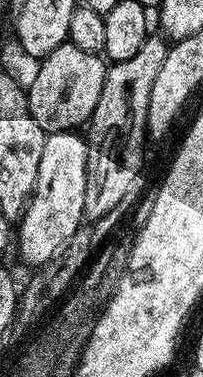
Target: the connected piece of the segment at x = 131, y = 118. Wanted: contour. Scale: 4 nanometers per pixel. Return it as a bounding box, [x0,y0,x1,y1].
[84,34,168,220]

